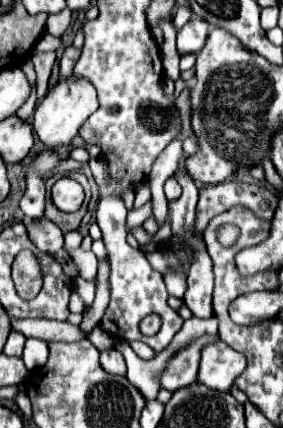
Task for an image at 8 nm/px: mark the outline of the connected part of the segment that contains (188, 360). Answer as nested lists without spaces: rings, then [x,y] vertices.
[[[203,334],[197,340],[193,340],[191,344],[187,344],[185,348],[181,348],[175,356],[171,356],[171,360],[167,362],[167,368],[161,372],[161,378],[159,378],[161,388],[175,392],[179,388],[193,384],[197,380],[201,348],[205,348],[207,344],[213,344],[217,340],[219,340],[217,334]]]

